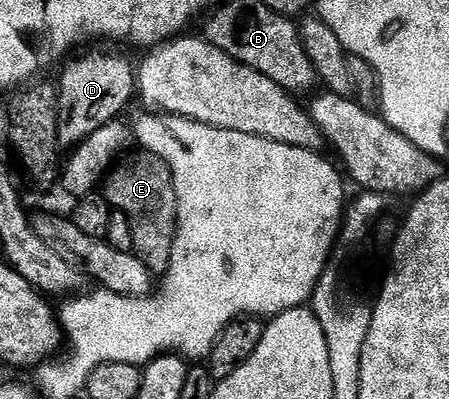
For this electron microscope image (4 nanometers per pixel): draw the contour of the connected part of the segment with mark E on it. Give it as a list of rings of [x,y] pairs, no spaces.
[[[131,151],[108,172],[101,185],[102,196],[107,198],[112,210],[125,219],[133,230],[133,252],[149,267],[153,275],[166,274],[173,259],[177,219],[177,191],[171,169],[156,153]]]

